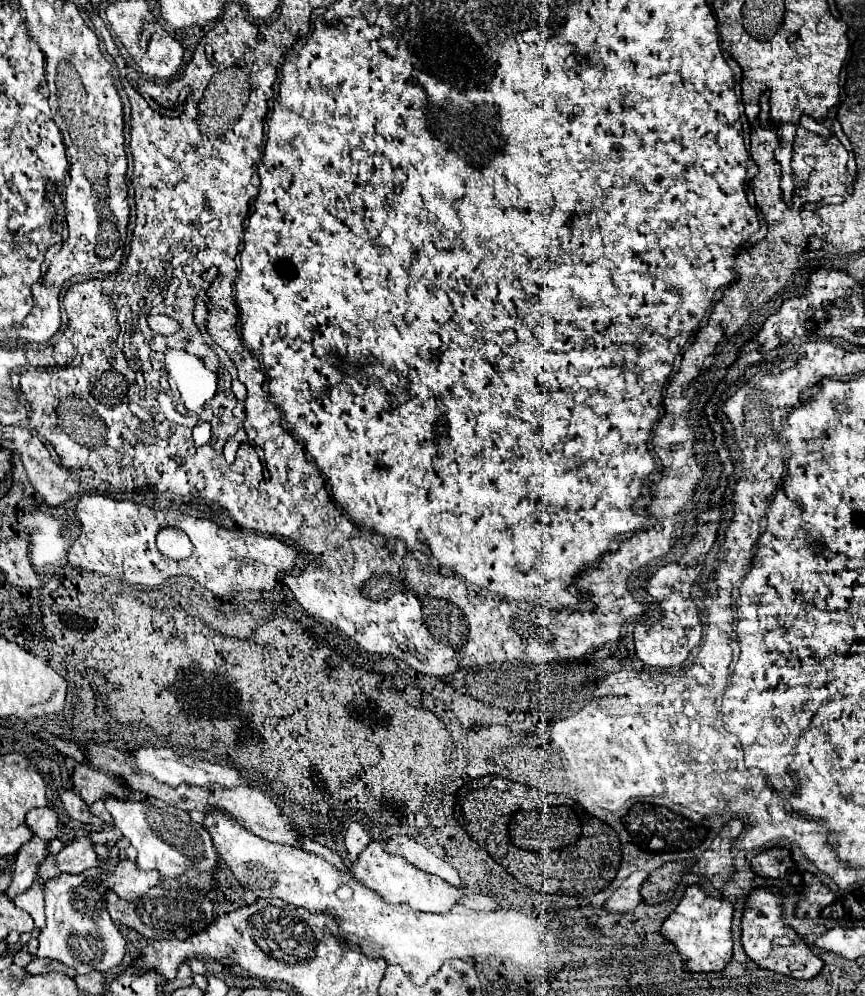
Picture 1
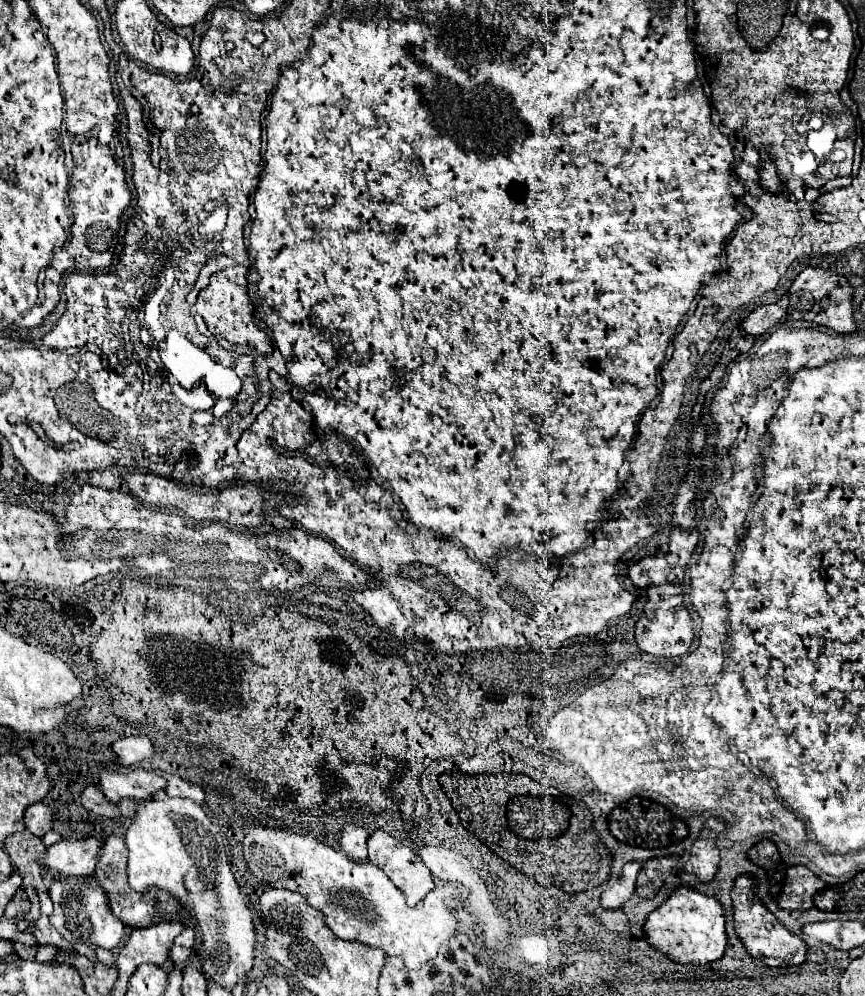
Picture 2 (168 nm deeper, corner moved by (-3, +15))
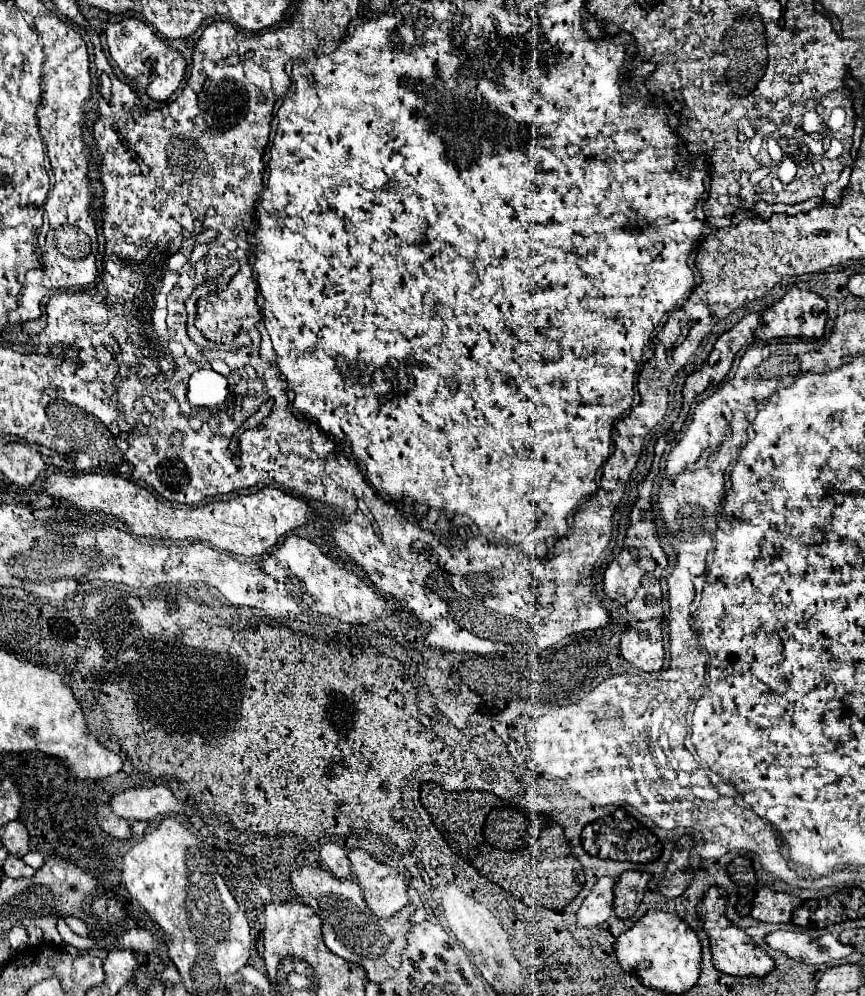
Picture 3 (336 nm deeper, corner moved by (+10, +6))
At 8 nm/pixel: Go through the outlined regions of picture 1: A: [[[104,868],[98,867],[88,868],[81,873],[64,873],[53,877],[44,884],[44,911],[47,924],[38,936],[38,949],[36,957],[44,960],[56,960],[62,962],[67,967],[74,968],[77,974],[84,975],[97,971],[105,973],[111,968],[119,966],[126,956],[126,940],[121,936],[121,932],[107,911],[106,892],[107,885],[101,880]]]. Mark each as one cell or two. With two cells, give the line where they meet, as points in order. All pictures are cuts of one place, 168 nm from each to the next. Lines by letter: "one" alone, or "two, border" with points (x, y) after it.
A: one

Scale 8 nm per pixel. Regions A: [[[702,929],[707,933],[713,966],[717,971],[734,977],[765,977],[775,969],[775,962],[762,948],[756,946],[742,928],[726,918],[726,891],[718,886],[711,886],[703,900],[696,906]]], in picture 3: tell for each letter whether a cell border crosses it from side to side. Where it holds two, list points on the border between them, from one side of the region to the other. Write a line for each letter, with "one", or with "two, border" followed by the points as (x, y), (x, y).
A: one

